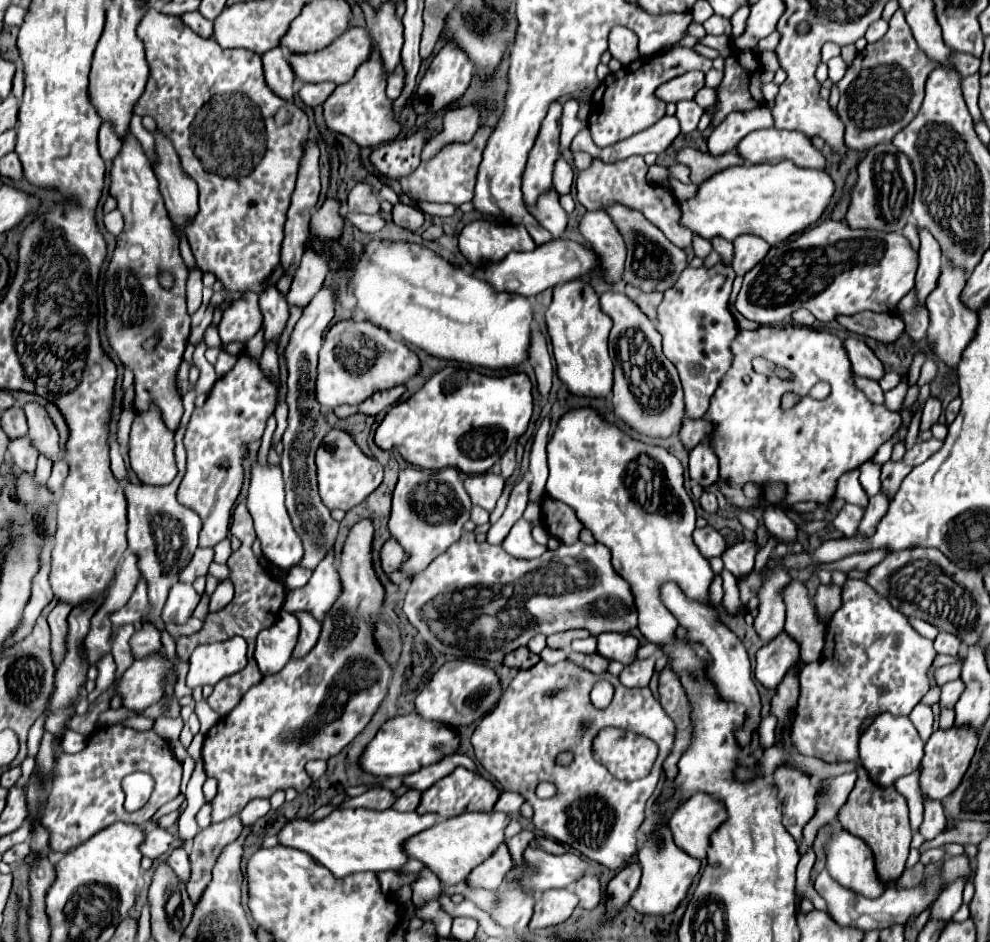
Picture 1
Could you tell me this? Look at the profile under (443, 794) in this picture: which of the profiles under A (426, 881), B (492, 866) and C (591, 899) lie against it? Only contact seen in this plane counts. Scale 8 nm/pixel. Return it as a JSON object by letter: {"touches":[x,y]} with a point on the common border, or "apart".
{"A":"apart","B":"apart","C":"apart"}

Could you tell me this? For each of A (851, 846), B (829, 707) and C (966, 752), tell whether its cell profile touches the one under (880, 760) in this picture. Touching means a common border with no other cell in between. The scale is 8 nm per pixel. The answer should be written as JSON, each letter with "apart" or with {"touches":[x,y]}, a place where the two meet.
{"A":"apart","B":{"touches":[892,714]},"C":{"touches":[923,754]}}

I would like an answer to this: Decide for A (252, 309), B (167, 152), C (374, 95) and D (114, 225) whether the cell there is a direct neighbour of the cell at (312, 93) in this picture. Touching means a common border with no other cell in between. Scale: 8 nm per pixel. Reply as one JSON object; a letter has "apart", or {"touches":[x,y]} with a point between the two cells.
{"A":"apart","B":"apart","C":{"touches":[329,96]},"D":"apart"}

